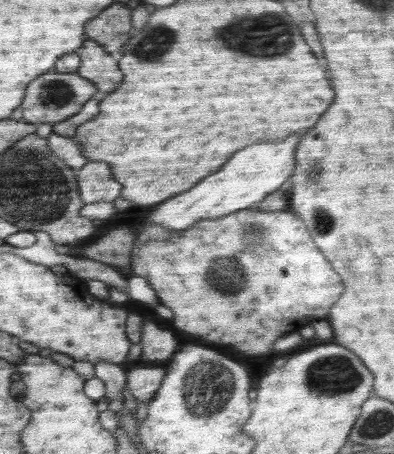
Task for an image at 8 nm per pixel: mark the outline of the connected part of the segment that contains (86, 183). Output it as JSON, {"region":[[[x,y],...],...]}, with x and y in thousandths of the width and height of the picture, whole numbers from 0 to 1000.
{"region":[[[226,355],[193,377],[206,443],[213,449],[294,441],[310,407],[284,394],[274,359]]]}

